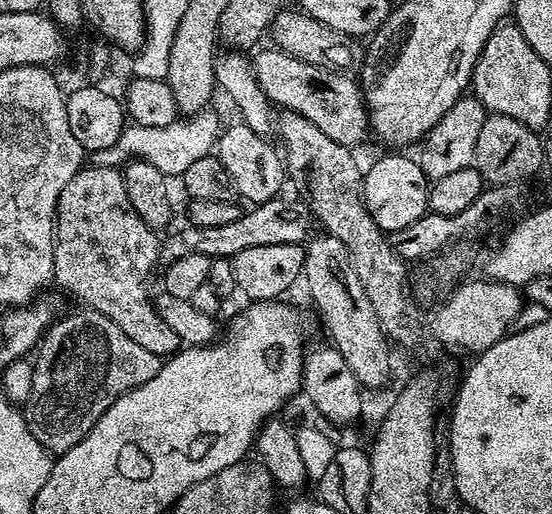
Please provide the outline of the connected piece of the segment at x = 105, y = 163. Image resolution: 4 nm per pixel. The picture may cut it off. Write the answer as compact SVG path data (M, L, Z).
M214 109L198 112L197 115L181 118L163 127L149 127L134 123L127 125L120 133L116 145L108 145L108 149L95 151L92 155L93 166L121 168L131 159L143 159L148 165L156 165L160 173L168 177L181 177L188 165L200 161L200 157L211 154L215 150L220 134L218 115Z

